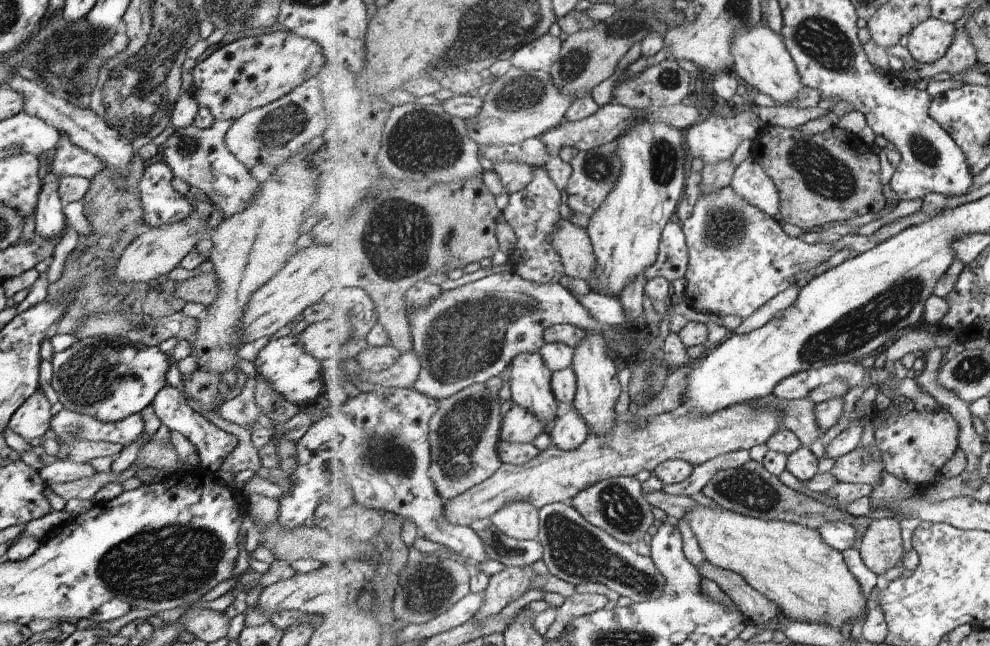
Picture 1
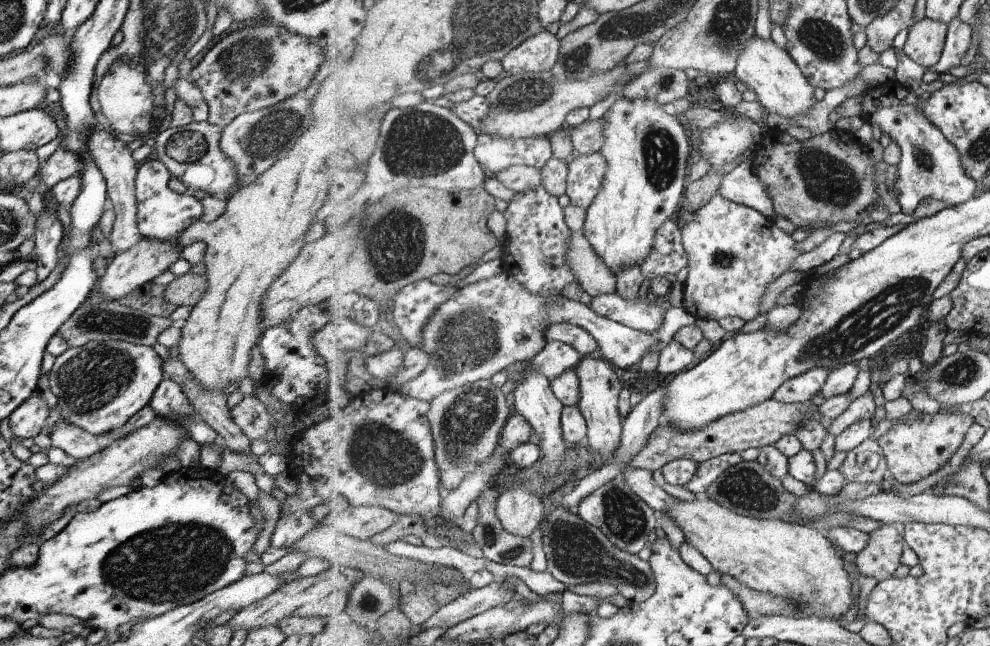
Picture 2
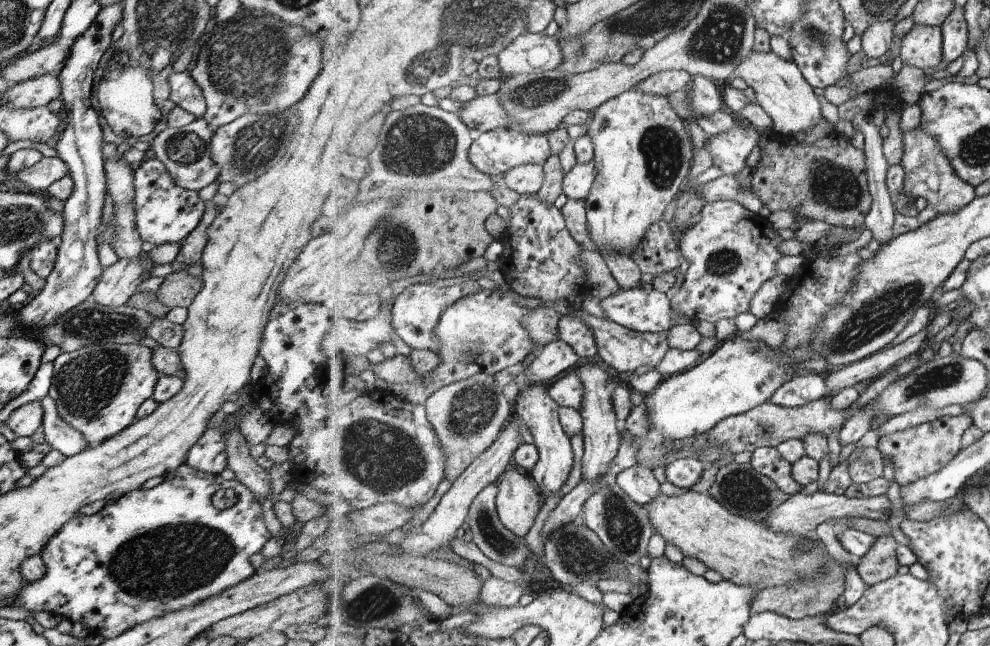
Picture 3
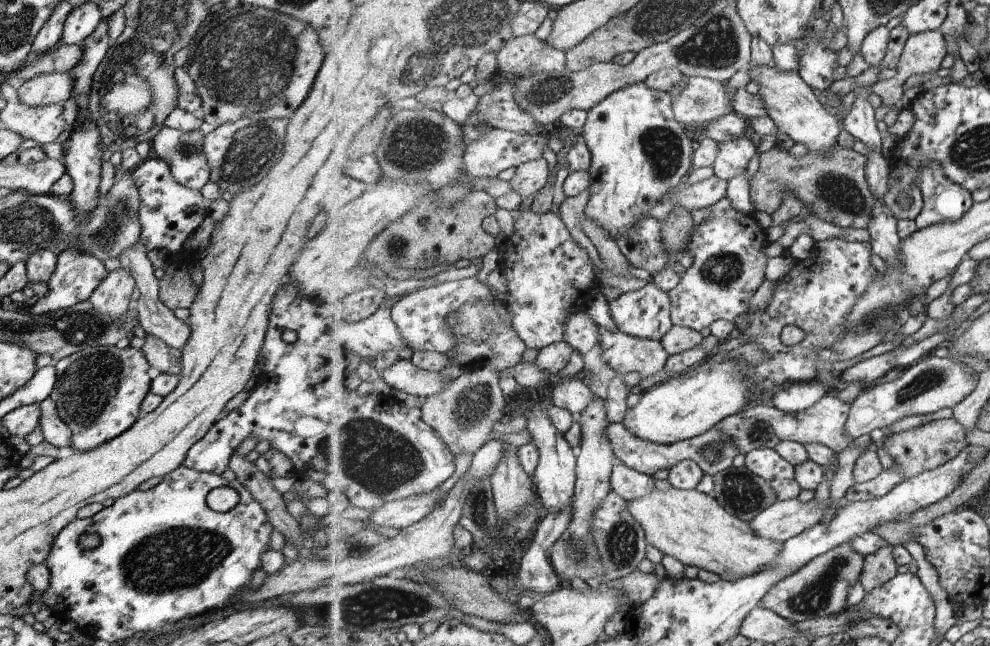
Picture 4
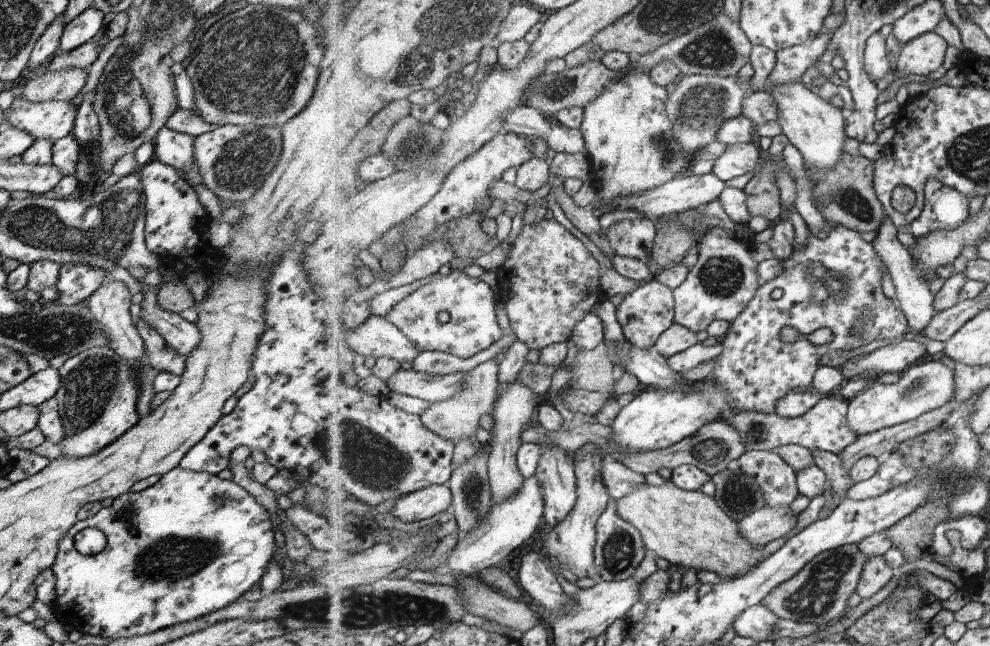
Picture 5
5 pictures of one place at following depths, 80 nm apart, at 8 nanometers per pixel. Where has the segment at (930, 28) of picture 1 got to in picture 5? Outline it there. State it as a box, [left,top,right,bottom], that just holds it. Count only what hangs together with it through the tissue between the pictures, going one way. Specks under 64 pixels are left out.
[897,32,949,74]

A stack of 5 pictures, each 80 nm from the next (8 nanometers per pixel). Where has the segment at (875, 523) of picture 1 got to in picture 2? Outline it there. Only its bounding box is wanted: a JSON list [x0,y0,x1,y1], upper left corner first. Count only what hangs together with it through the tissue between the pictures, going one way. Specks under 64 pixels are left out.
[857,523,907,581]

